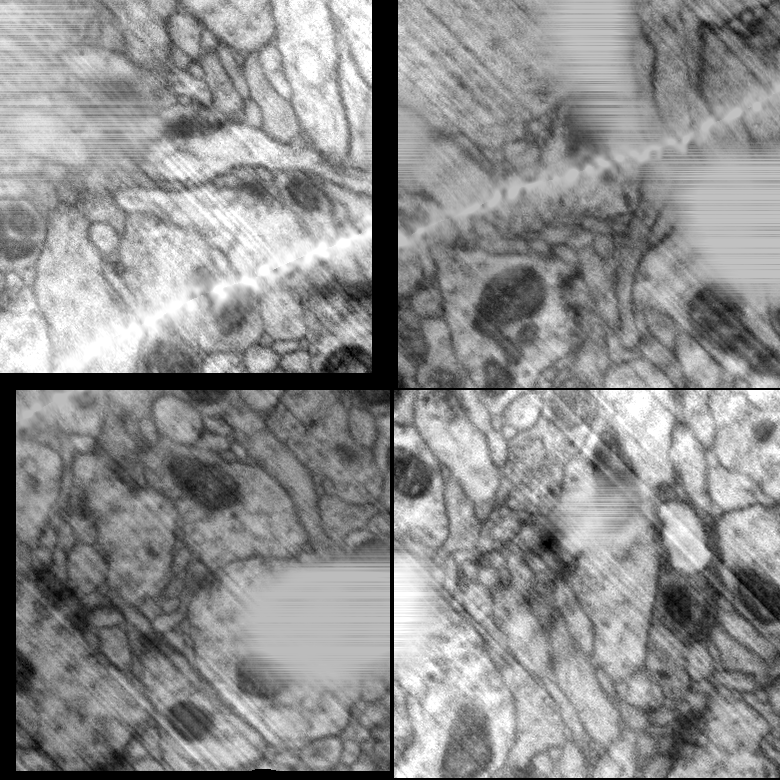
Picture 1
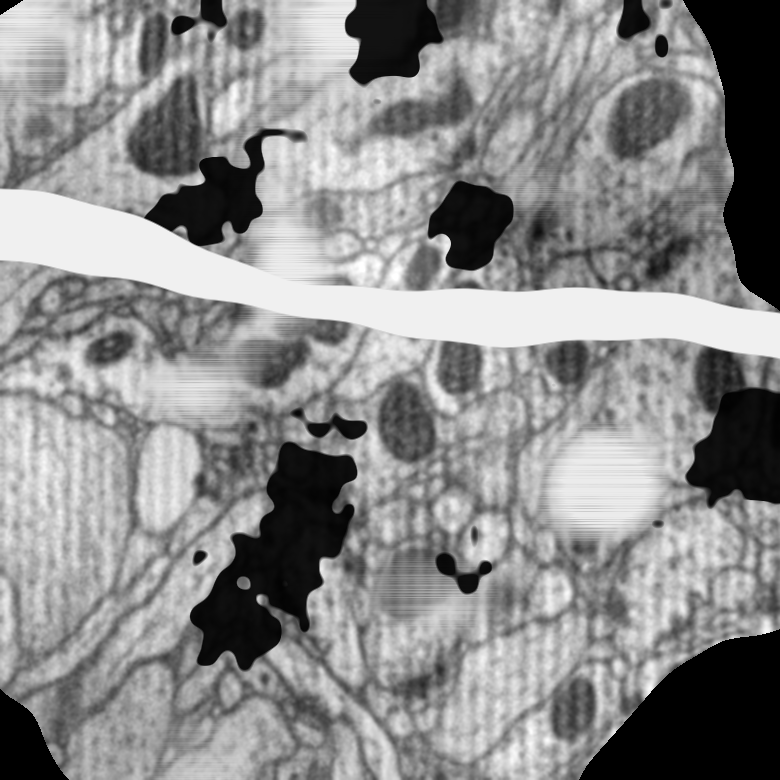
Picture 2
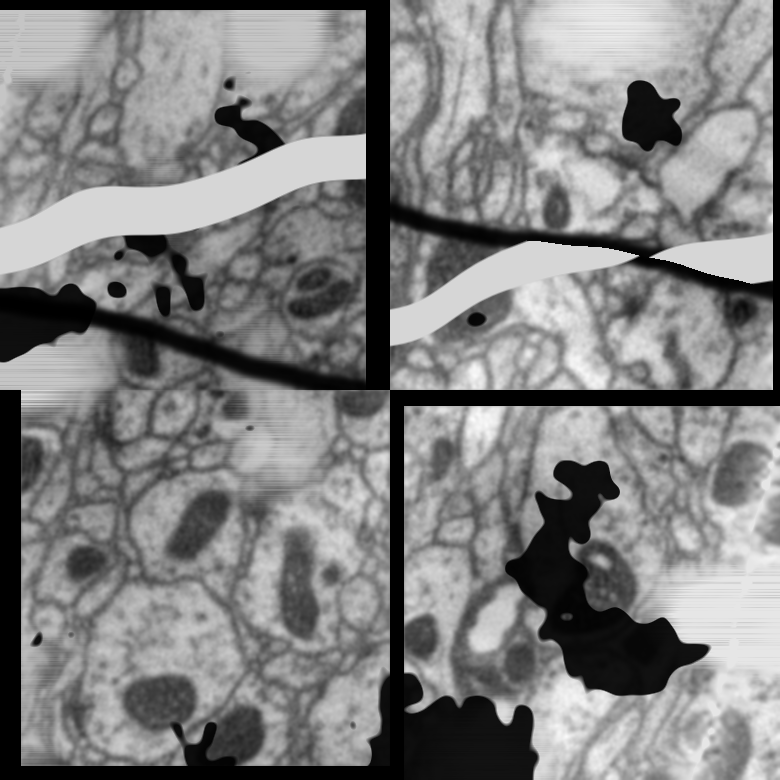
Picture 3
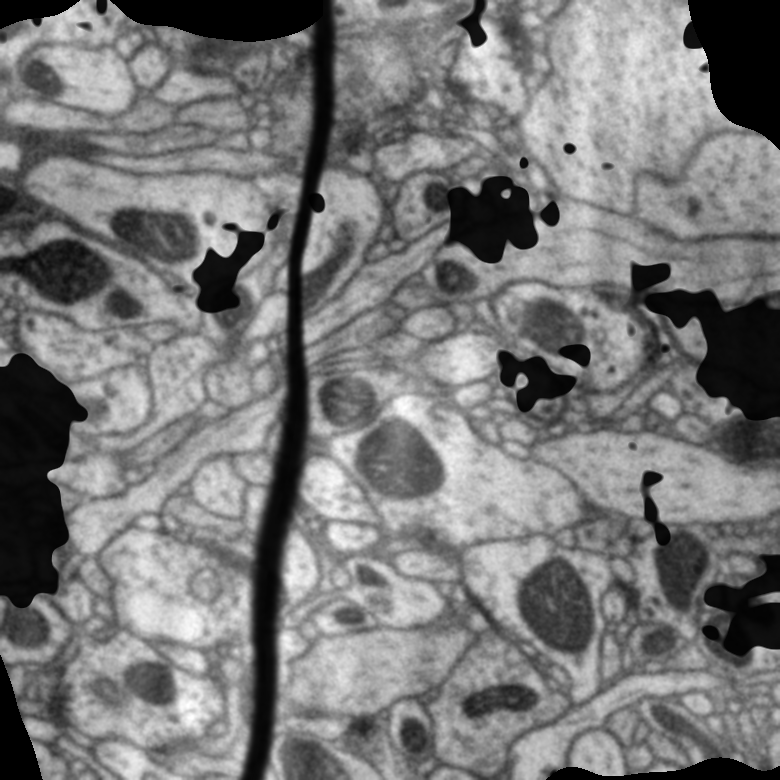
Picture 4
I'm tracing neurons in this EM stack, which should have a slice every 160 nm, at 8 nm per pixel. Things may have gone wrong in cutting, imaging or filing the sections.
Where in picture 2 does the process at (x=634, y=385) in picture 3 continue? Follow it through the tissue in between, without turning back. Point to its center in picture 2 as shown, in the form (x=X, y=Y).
(x=340, y=244)

